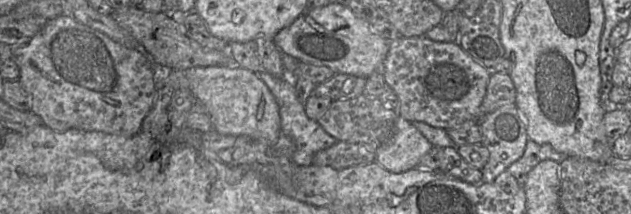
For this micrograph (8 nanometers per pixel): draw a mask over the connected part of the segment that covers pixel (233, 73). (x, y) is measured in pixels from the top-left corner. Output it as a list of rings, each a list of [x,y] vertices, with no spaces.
[[[152,61],[155,83],[158,86],[167,85],[173,90],[189,88],[196,101],[200,101],[207,108],[213,129],[224,135],[245,135],[253,140],[276,142],[281,133],[281,121],[278,104],[266,84],[256,73],[237,65],[227,66],[194,66],[185,70],[172,69]]]

